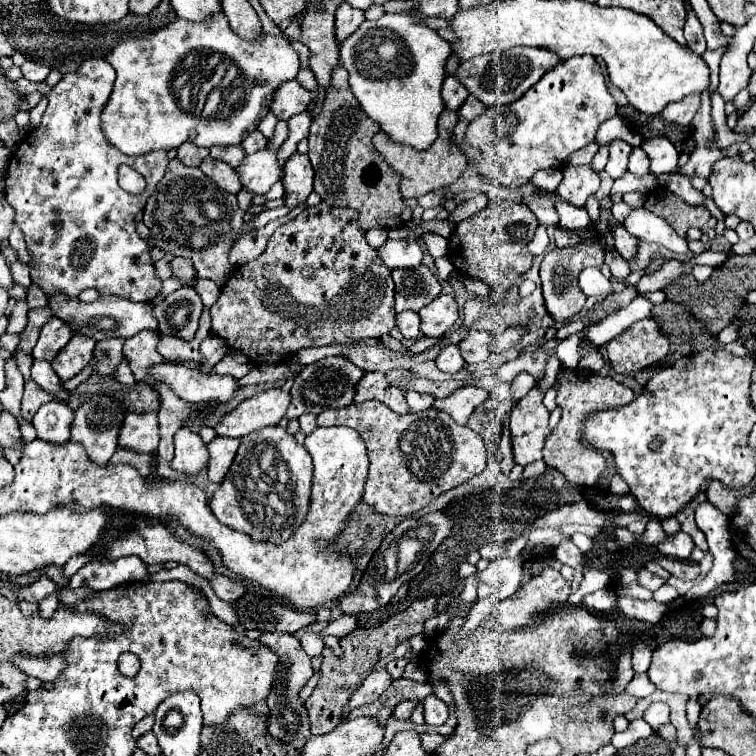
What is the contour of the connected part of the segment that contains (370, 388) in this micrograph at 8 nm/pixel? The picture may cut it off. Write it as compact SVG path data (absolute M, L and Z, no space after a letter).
M363 372L363 378L357 382L355 388L353 404L365 400L379 400L399 414L409 412L409 406L405 402L405 390L397 382L391 382L383 372Z

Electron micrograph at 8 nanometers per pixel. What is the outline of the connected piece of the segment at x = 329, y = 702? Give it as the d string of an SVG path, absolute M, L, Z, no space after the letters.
M425 596L417 598L405 612L397 612L389 616L381 626L375 628L357 628L351 634L343 636L339 640L341 654L335 654L331 648L323 648L323 660L321 660L321 678L313 690L313 694L307 698L307 714L309 714L309 724L311 724L311 734L327 734L331 732L343 718L339 718L339 712L343 704L351 698L351 692L369 676L373 666L385 658L397 644L403 640L411 638L413 634L423 632L425 622L437 614L437 598L435 596Z

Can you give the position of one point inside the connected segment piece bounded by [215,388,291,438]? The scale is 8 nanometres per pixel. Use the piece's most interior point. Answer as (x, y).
(265, 409)

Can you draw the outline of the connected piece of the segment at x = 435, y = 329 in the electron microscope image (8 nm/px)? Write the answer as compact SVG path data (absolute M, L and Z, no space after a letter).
M441 294L441 296L437 296L437 300L433 300L431 304L427 304L425 308L421 308L419 316L421 316L421 332L425 336L441 338L459 320L457 302L455 302L453 296Z

